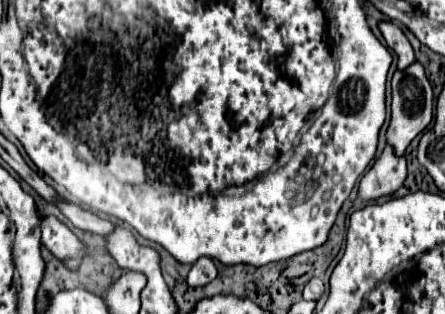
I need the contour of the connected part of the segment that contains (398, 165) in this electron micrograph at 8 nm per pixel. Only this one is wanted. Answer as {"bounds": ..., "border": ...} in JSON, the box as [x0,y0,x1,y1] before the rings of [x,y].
{"bounds":[359,145,407,201],"border":[[[391,145],[385,147],[375,165],[363,175],[359,183],[359,197],[363,201],[375,201],[385,195],[393,195],[407,179],[407,159],[395,155]]]}

